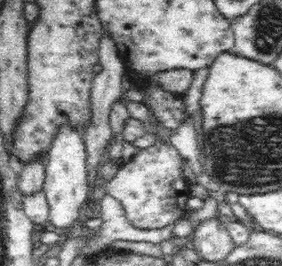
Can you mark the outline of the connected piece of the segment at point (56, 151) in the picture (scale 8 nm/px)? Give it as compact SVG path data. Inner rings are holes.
M66 123L64 127L58 127L54 135L52 145L46 153L45 181L43 193L50 207L50 216L47 221L56 228L70 228L76 220L82 220L80 210L90 201L90 188L87 181L87 151L84 145L84 134L80 128L72 127Z

